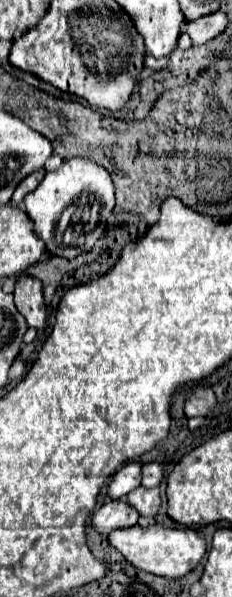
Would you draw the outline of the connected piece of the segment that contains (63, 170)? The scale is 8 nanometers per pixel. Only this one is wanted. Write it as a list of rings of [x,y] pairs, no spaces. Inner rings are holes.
[[[71,157],[65,159],[55,171],[47,171],[37,189],[25,195],[23,201],[27,215],[35,223],[35,233],[43,237],[47,249],[53,255],[73,259],[79,253],[91,251],[97,239],[107,229],[107,219],[111,217],[111,209],[115,207],[115,185],[109,177],[109,171],[95,159]],[[85,195],[93,195],[93,203],[99,207],[99,211],[91,215],[81,213],[83,209],[87,209],[87,205],[83,205]]]

